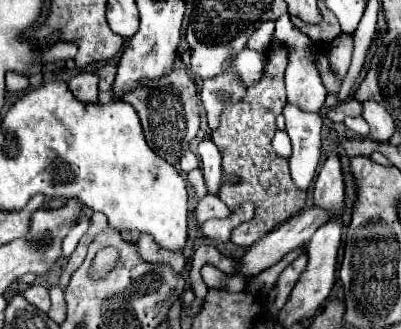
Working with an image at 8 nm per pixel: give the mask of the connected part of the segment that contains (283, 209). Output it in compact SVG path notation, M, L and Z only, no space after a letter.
M271 43L267 54L267 69L265 69L263 79L259 83L255 83L253 87L247 89L247 93L245 93L245 97L243 97L241 103L237 103L233 107L227 107L221 113L221 125L211 135L213 143L219 147L219 151L223 155L223 165L221 167L225 171L225 175L239 177L237 183L225 183L225 187L221 187L219 199L229 209L235 209L241 201L251 201L255 205L255 217L249 223L243 223L237 229L233 229L233 233L231 233L231 241L235 245L239 245L239 247L245 247L245 249L249 249L253 243L257 243L269 231L273 231L275 227L279 227L281 223L285 223L287 219L291 219L293 215L297 215L297 211L301 211L305 207L305 201L307 201L307 193L301 191L301 189L297 189L295 183L293 183L293 179L291 179L291 175L289 175L289 161L285 157L279 157L273 151L273 147L271 147L271 139L273 139L273 135L277 131L275 117L283 111L283 107L287 103L285 81L283 81L286 67L287 49L281 43Z

